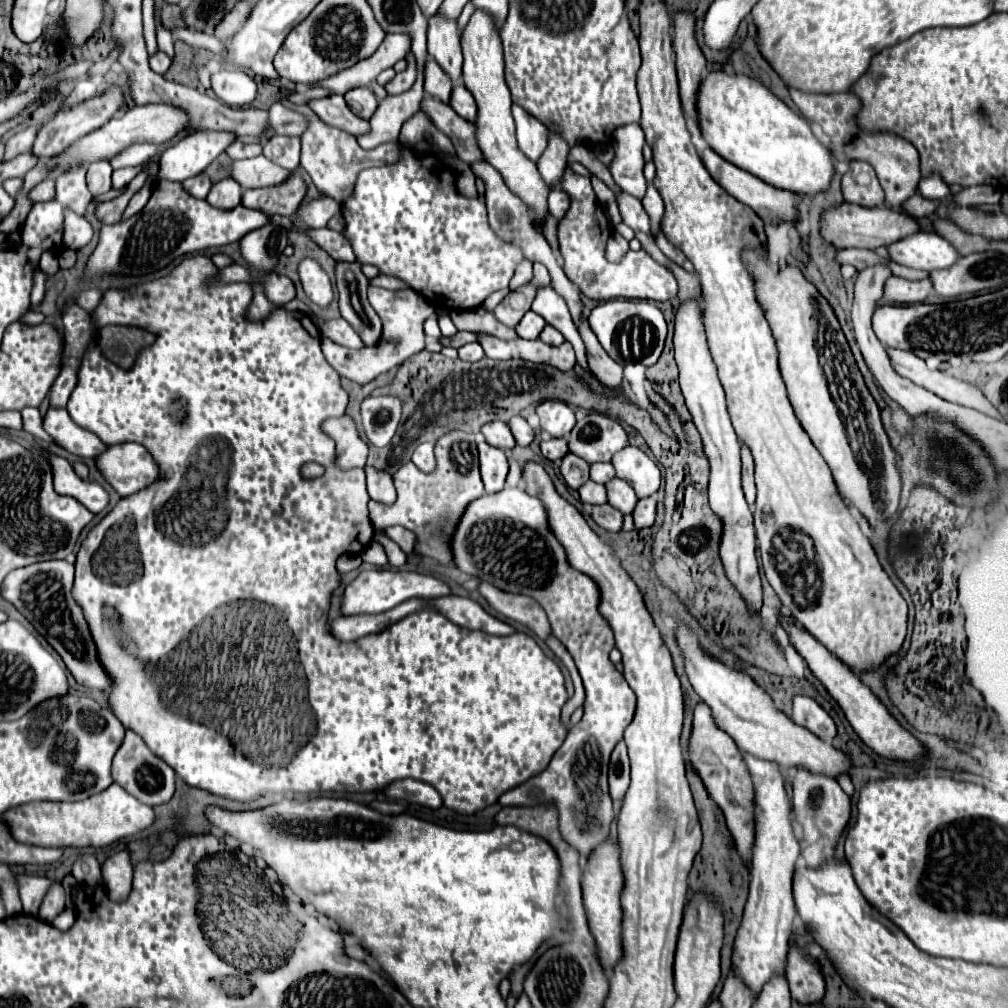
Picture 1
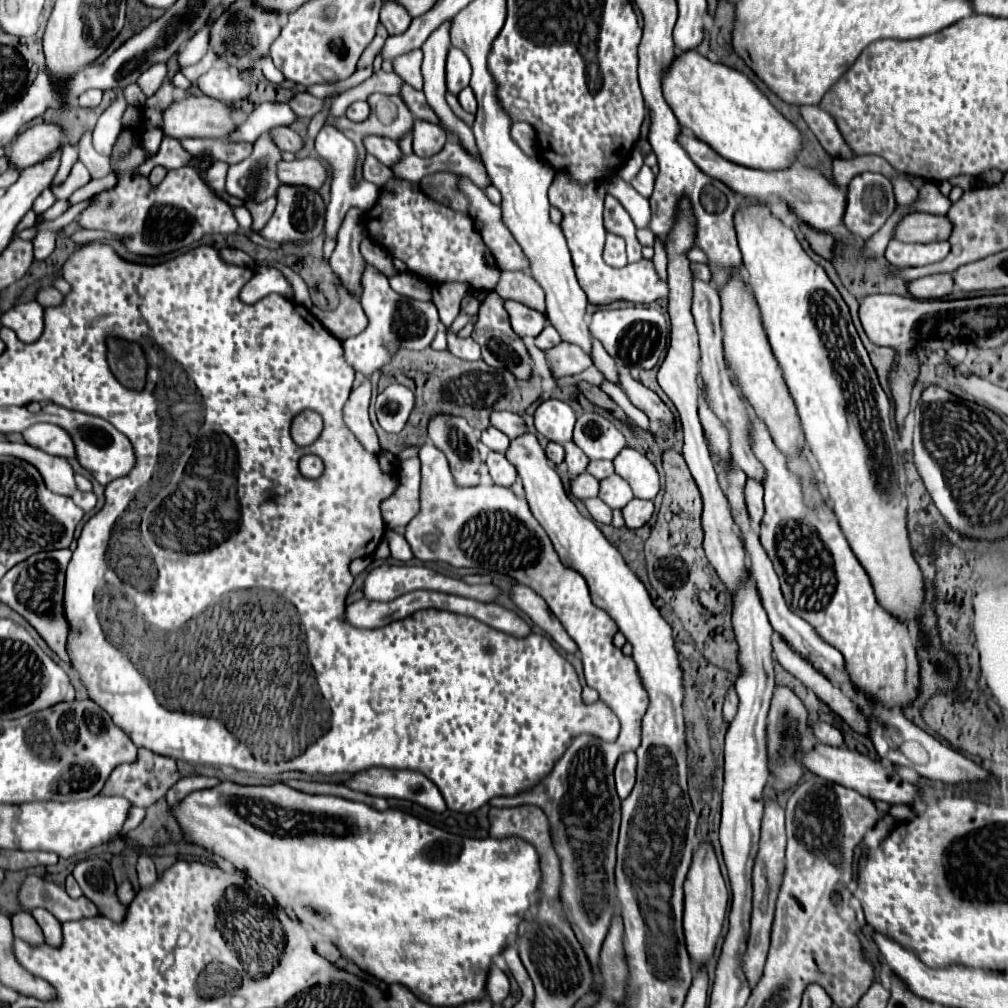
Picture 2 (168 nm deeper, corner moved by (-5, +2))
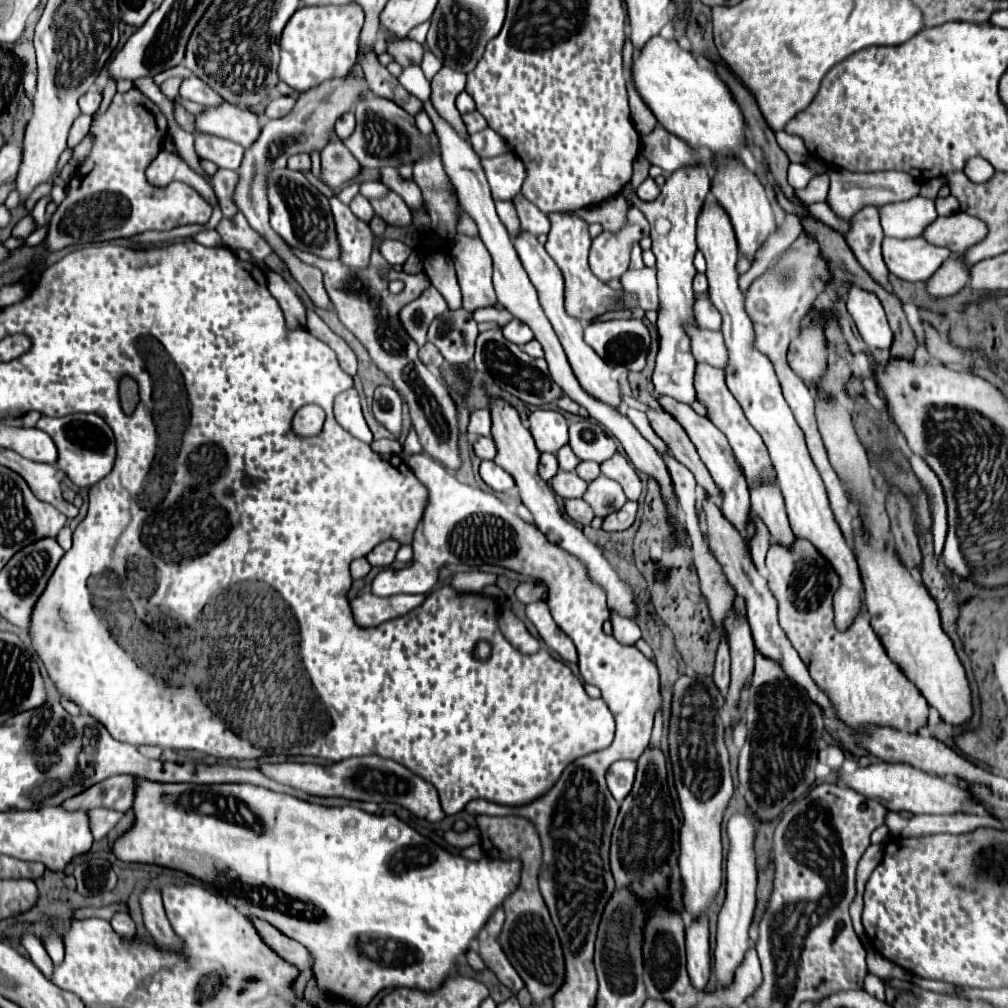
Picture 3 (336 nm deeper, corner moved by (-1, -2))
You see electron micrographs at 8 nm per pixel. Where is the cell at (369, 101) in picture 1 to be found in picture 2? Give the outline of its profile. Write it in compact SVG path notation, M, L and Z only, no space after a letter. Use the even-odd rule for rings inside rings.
M355 102L347 110L347 118L353 122L363 122L369 116L369 104L367 102Z

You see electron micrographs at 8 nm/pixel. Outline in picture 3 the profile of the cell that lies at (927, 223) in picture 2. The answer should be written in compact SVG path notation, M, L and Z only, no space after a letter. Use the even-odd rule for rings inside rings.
M955 212L951 216L939 216L933 220L927 230L923 230L921 238L925 238L929 244L945 246L953 254L961 254L965 248L983 240L985 234L987 228L979 218Z

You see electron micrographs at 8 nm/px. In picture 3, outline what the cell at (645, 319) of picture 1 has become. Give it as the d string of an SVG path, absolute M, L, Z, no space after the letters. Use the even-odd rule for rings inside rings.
M595 320L585 328L585 342L609 364L609 366L625 366L627 370L641 372L645 368L645 360L651 348L651 332L643 324L643 320Z

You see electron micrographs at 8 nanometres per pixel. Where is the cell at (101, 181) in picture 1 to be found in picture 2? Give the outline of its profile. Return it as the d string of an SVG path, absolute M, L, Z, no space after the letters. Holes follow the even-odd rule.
M85 130L83 136L79 138L79 158L87 166L93 178L103 178L109 172L109 158L95 152L91 144L91 130Z

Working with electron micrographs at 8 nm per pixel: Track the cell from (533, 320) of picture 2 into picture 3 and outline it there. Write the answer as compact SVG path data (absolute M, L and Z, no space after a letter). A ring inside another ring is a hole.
M513 318L509 324L503 326L503 336L517 346L525 346L529 340L533 340L533 332L529 330L529 326L525 326L517 318Z

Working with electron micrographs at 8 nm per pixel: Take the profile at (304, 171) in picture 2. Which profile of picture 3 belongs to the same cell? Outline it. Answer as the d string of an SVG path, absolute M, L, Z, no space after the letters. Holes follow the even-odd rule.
M343 142L327 144L323 148L323 162L319 180L329 188L339 188L359 172L359 162L353 154L343 146Z

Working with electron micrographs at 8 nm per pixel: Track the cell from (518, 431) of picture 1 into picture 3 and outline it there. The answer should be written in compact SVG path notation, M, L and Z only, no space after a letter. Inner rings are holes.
M475 410L471 414L467 430L475 436L491 436L491 412L489 410Z

